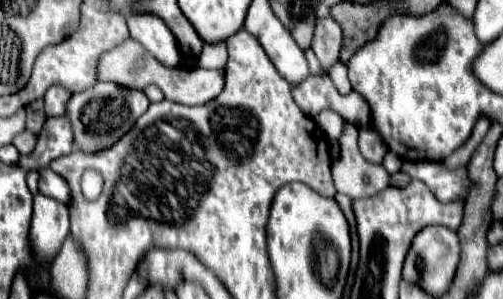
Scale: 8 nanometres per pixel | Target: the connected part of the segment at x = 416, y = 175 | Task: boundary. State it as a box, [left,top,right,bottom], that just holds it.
[403,161,473,203]

